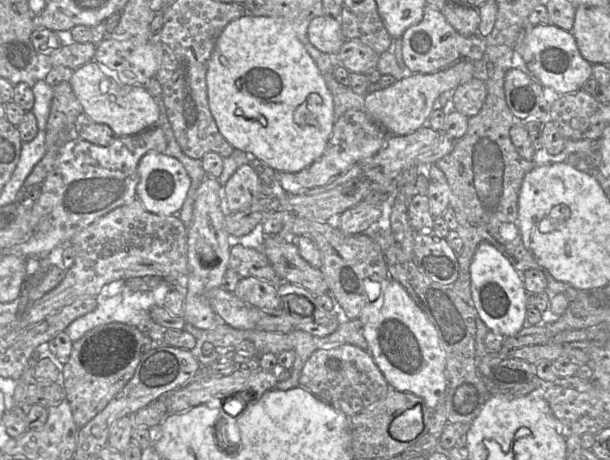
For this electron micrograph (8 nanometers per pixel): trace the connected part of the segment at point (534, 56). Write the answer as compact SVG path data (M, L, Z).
M540 24L528 31L518 53L533 77L543 86L566 94L581 89L586 80L592 77L592 64L581 55L575 37L553 24Z

